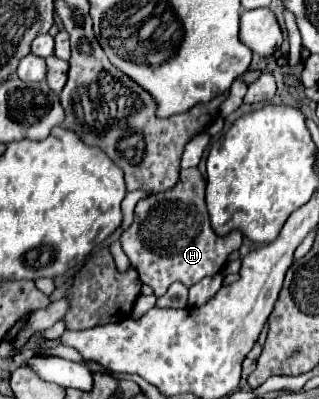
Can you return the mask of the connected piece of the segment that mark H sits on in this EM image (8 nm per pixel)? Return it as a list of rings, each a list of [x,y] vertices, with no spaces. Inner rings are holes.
[[[198,168],[182,170],[176,188],[164,194],[146,196],[136,204],[134,224],[120,236],[122,250],[130,258],[132,268],[136,268],[144,284],[154,288],[156,296],[162,296],[172,282],[192,286],[204,276],[218,274],[228,254],[242,244],[240,232],[230,232],[228,236],[214,234],[206,212],[204,188],[206,180],[200,176]]]

